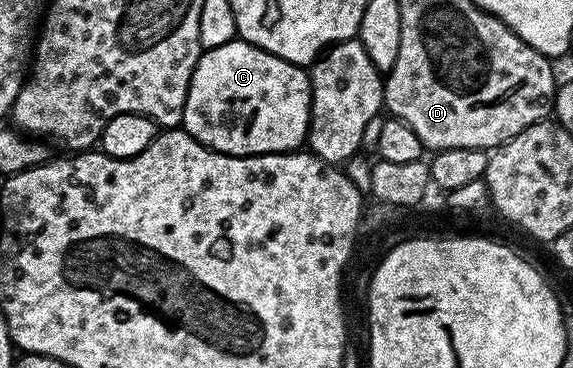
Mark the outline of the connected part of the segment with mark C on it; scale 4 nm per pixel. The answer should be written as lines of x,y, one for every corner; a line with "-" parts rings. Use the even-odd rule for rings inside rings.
240,38
232,39
227,45
210,47
202,50
193,70
193,76
189,82
187,101
181,118
183,129
191,138
197,139
204,147
210,147
213,151
222,151
224,155
280,155
282,153
293,153
297,147
306,142
309,133
309,110
311,109
311,89
309,88
310,72
304,66
288,63
286,59
275,57
255,45
242,41

